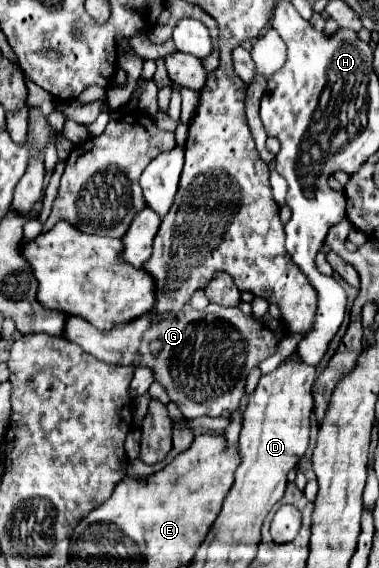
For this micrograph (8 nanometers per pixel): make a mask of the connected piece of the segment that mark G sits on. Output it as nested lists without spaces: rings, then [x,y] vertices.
[[[208,304],[204,310],[194,310],[192,306],[184,306],[178,312],[150,312],[130,324],[120,324],[114,332],[100,332],[90,322],[68,316],[64,338],[82,346],[88,354],[96,356],[108,364],[124,364],[124,366],[146,366],[154,372],[154,380],[160,382],[170,400],[180,408],[180,412],[192,420],[200,416],[220,416],[224,410],[234,412],[244,394],[244,384],[248,372],[276,352],[280,340],[286,336],[286,328],[280,320],[270,318],[268,314],[262,318],[244,316],[238,306],[222,308],[220,304]]]

